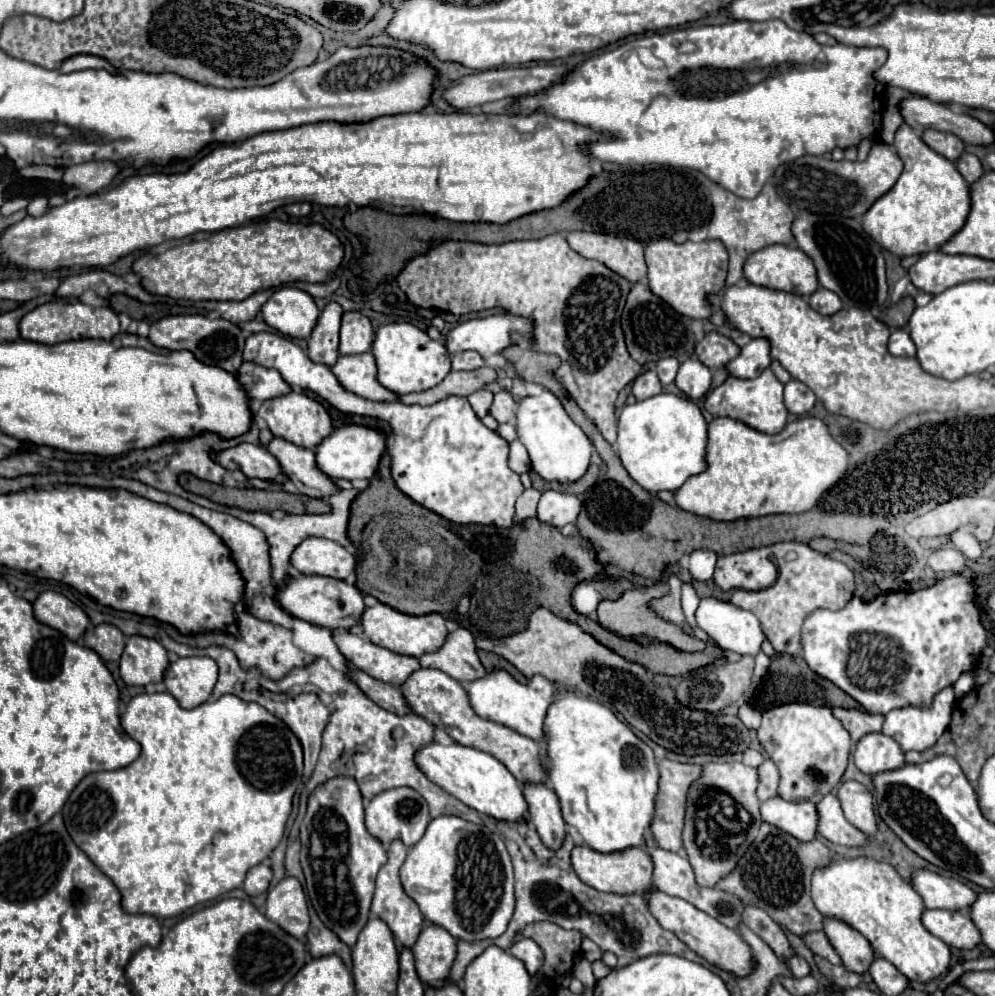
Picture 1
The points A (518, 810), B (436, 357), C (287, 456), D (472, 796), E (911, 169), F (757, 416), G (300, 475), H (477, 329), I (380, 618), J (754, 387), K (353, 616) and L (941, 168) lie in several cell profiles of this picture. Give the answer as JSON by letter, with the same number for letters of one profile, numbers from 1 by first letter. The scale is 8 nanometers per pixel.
{"A":1,"B":2,"C":3,"D":1,"E":4,"F":5,"G":3,"H":6,"I":7,"J":5,"K":8,"L":4}

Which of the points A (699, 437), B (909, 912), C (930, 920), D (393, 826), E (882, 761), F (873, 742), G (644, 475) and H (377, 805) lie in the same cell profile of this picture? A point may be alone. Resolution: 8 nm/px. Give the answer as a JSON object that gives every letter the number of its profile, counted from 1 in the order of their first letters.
{"A":1,"B":2,"C":3,"D":4,"E":5,"F":5,"G":1,"H":4}

